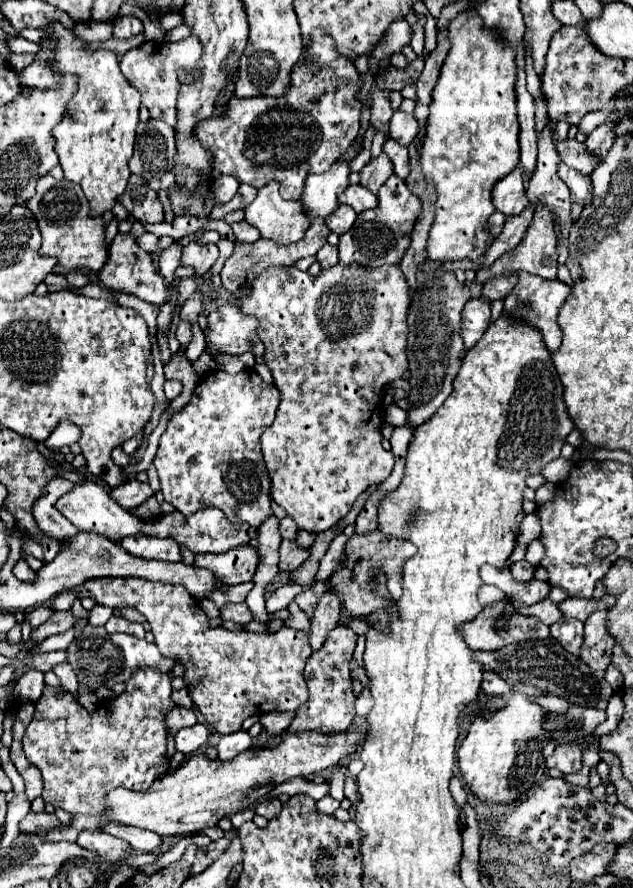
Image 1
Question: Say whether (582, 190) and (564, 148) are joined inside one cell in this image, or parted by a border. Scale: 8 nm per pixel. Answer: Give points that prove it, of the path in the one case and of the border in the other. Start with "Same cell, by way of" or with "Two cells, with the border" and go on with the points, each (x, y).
Two cells, with the border (561, 162), (564, 162), (566, 165), (568, 165), (568, 167), (571, 167), (572, 169), (575, 169), (576, 171), (583, 173), (584, 175), (590, 176)

